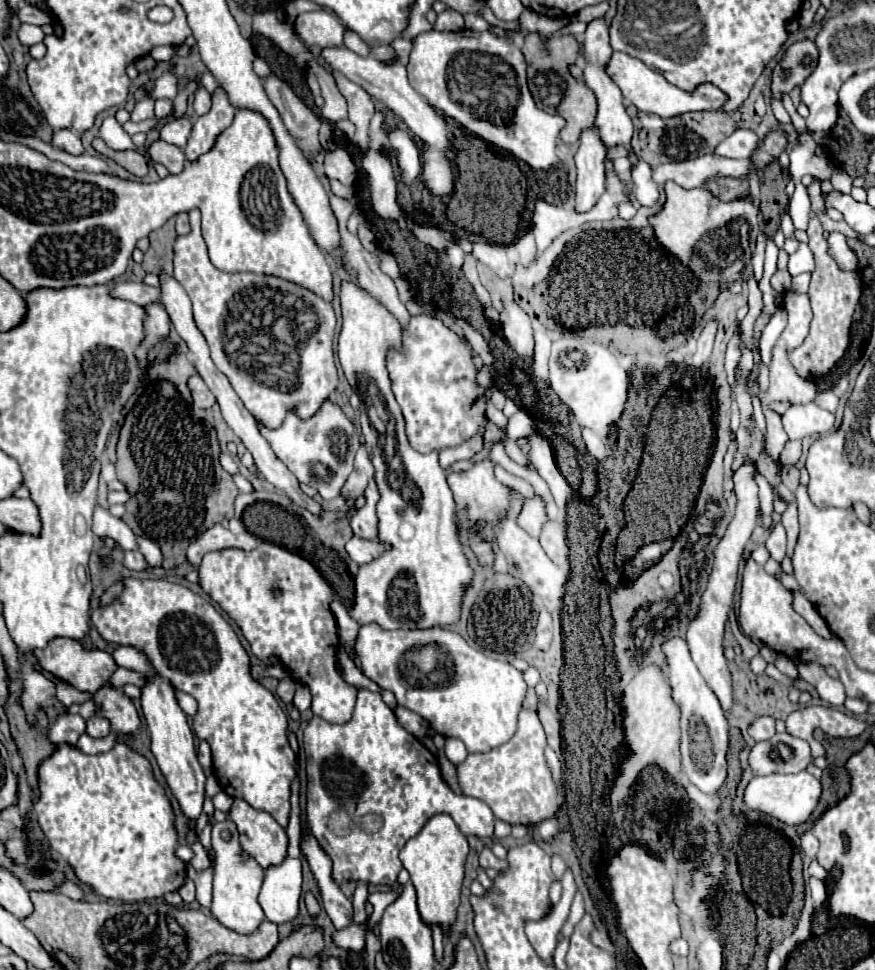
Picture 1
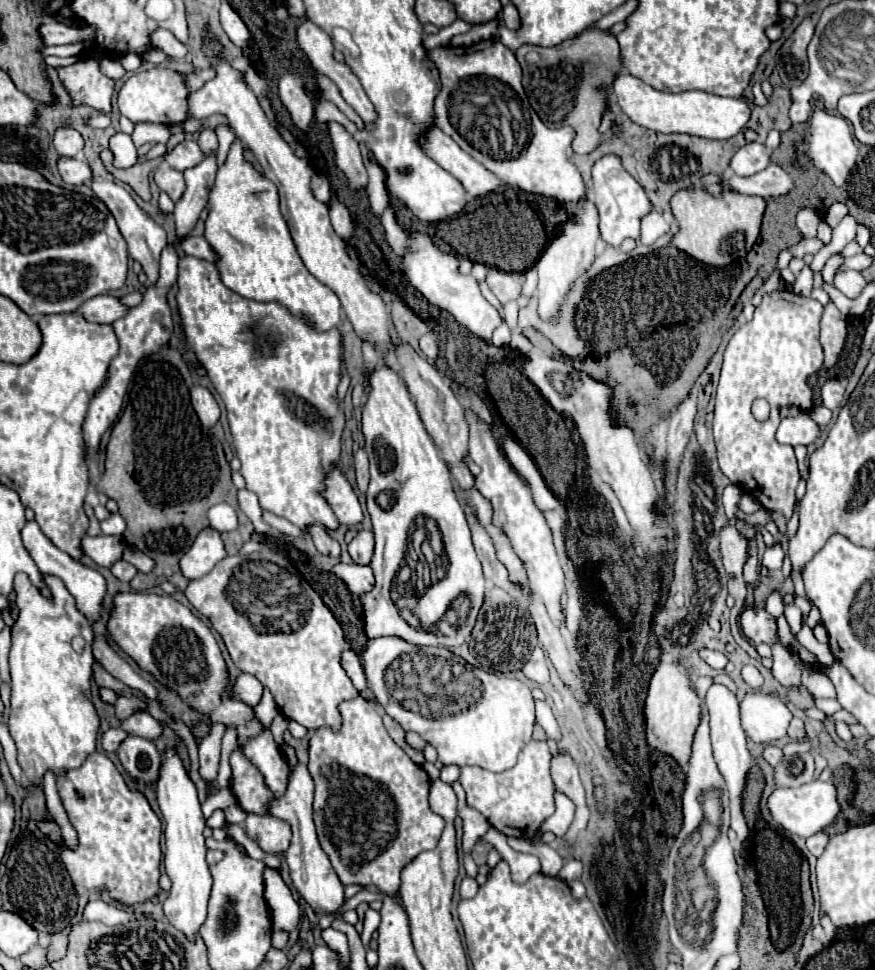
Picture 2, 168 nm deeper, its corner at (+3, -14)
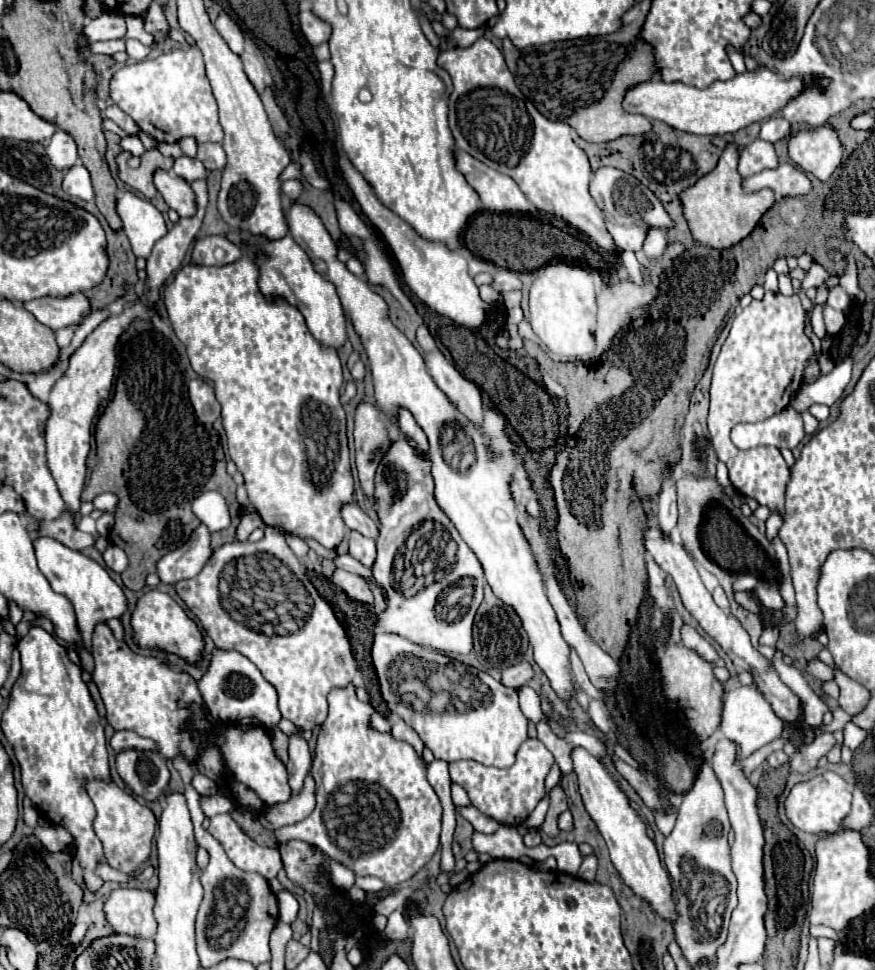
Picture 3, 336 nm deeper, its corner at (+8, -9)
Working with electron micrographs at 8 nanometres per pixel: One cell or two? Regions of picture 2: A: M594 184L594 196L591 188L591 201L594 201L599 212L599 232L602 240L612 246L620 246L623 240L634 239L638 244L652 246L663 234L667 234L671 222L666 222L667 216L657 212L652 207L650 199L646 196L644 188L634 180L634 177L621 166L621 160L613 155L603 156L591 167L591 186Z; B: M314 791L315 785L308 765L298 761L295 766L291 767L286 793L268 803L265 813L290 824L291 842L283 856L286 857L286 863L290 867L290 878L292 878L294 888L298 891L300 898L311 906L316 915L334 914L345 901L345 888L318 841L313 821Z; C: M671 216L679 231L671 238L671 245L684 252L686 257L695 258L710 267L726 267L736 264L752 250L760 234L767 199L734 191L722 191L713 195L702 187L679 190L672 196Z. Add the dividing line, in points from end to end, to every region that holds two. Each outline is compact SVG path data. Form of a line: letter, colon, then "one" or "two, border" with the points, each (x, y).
A: two, border (652, 210), (640, 220), (638, 241)
B: one
C: one

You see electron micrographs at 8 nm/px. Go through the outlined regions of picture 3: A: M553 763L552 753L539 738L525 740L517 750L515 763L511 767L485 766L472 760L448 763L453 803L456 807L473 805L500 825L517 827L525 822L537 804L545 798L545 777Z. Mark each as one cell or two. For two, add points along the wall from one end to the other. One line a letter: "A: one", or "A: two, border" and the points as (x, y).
A: two, border (452, 783), (456, 782), (466, 792), (470, 804)

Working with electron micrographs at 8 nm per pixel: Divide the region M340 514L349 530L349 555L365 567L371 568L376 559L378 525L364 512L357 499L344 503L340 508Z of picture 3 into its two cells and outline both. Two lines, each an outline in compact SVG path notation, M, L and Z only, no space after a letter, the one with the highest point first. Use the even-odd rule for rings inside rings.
M357 499L344 503L340 508L341 518L348 530L359 531L364 537L376 540L378 536L378 525L368 516Z
M359 531L347 532L349 555L360 561L365 567L371 568L376 559L376 540L364 537Z

